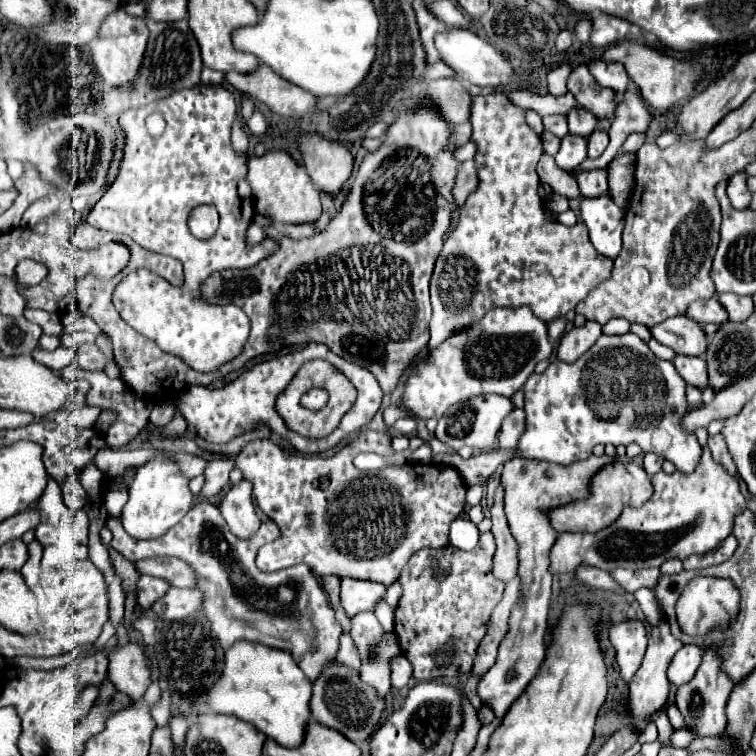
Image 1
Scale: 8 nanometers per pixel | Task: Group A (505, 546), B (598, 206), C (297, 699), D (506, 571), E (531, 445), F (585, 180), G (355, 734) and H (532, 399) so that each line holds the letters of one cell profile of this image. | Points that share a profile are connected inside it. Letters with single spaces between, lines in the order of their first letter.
A D
B
C
E H
F
G

